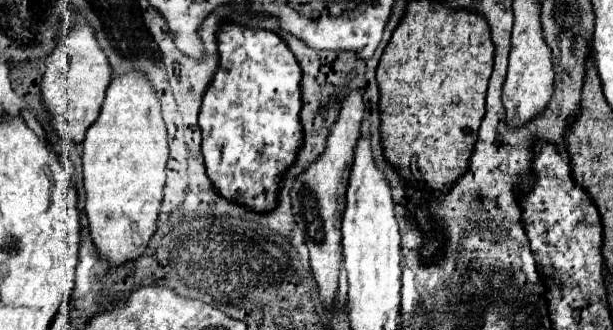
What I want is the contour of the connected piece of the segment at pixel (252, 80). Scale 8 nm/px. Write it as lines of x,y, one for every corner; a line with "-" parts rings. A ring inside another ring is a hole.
225,23
217,33
221,65
209,85
201,113
199,127
203,131
203,157
207,167
207,177
211,179
215,191
229,201
235,201
249,211
269,213
277,207
279,185
285,171
295,163
297,153
303,145
303,125
299,123
301,109
301,73
289,47
271,31
249,29
233,23

